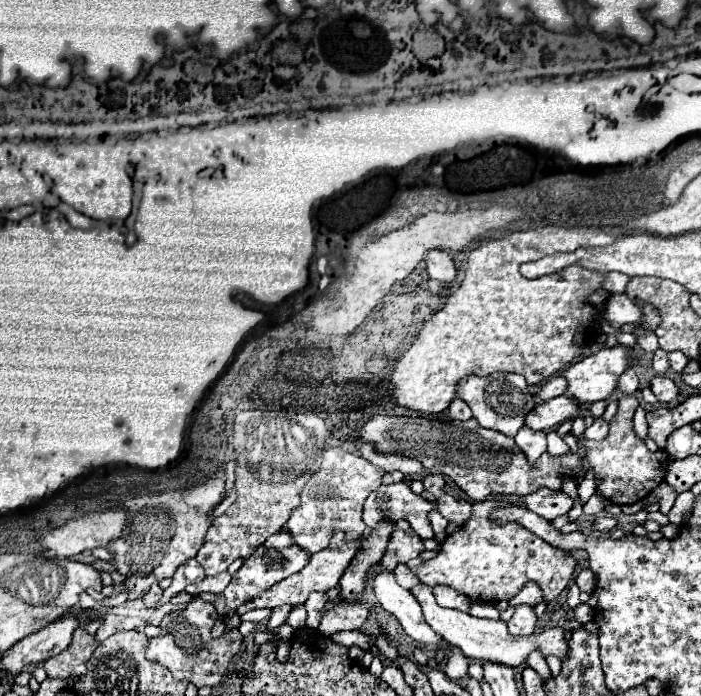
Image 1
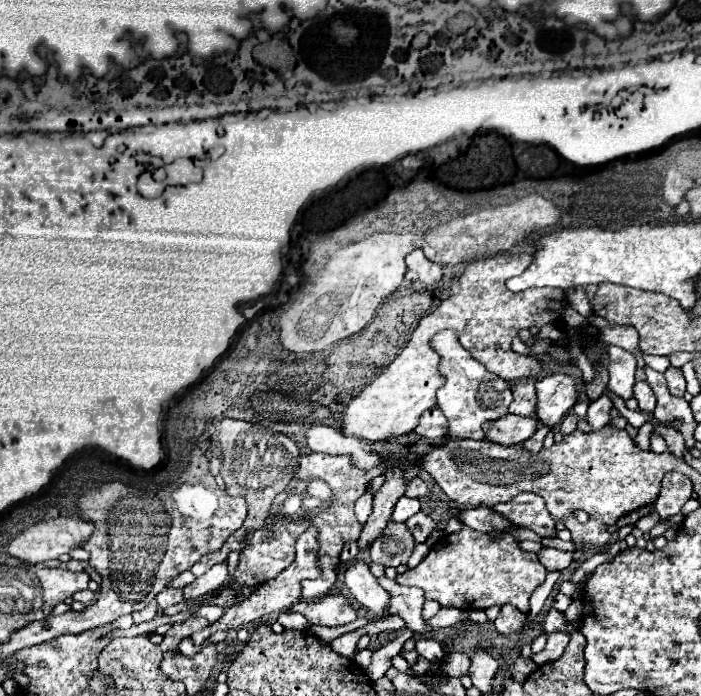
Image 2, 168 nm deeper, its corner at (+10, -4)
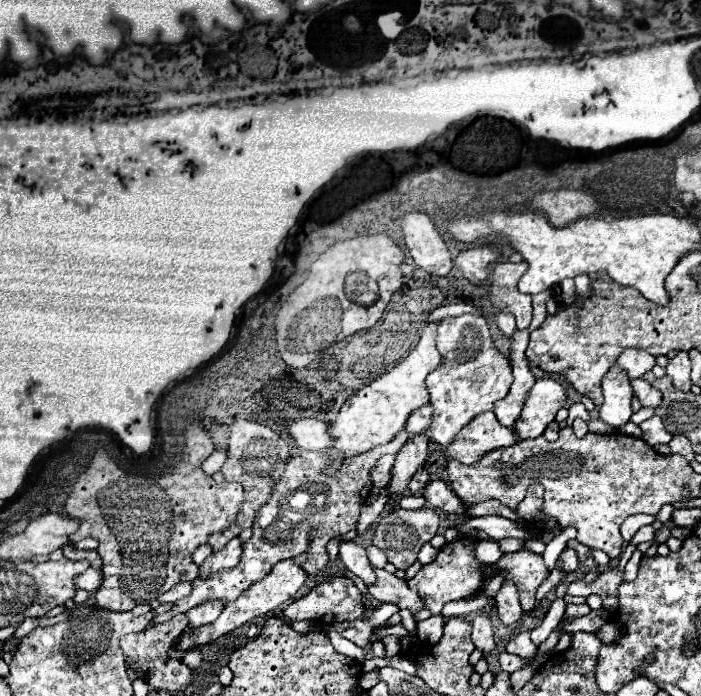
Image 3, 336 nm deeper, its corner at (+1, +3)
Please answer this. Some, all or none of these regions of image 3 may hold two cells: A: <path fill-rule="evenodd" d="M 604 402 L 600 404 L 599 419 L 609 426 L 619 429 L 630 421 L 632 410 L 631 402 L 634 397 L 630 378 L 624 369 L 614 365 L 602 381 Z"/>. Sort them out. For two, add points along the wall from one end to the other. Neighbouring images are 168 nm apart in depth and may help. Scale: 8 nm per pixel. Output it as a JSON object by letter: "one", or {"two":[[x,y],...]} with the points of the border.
{"A":"one"}

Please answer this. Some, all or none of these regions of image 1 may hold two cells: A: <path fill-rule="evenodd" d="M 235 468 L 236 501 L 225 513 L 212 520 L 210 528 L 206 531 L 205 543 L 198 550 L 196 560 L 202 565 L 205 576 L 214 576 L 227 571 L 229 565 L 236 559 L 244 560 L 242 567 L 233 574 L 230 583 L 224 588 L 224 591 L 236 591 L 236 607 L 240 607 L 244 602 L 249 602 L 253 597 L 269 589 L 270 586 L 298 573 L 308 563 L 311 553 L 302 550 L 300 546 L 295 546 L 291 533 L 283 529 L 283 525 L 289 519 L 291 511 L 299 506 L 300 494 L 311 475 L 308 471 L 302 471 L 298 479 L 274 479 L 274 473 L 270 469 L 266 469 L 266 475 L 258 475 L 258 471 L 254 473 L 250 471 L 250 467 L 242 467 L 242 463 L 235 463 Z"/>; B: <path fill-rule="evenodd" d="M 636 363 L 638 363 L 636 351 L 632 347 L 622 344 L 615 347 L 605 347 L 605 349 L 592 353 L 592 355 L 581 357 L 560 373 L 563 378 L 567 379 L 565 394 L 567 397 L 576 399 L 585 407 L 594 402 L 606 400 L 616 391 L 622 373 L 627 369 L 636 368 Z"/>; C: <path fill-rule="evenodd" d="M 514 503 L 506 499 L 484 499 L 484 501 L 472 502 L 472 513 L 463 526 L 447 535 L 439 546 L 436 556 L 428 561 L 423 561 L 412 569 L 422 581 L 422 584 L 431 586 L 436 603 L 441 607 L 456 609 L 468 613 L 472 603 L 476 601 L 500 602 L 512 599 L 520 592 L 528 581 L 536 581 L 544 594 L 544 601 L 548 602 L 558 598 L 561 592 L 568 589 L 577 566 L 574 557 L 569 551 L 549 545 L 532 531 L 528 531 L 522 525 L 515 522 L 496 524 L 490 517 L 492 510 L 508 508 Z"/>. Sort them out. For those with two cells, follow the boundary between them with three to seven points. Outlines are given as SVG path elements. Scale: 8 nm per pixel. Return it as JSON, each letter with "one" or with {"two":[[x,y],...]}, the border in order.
{"A":{"two":[[282,529],[274,532],[243,559]]},"B":"one","C":{"two":[[431,586],[439,583],[452,586],[473,601]]}}

